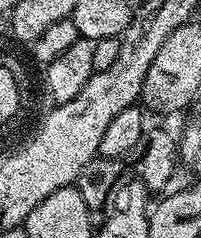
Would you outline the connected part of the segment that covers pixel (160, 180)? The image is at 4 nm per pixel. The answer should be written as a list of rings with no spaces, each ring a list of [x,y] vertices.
[[[148,127],[142,138],[138,140],[137,146],[133,146],[133,150],[129,150],[129,154],[125,159],[110,160],[98,155],[95,159],[89,161],[85,166],[85,170],[81,170],[77,187],[81,198],[85,198],[85,206],[89,206],[92,217],[99,218],[104,215],[103,207],[106,204],[108,207],[109,201],[120,183],[118,180],[122,178],[127,164],[140,176],[136,177],[141,181],[144,188],[154,190],[154,188],[164,187],[163,189],[166,189],[168,187],[166,184],[170,182],[171,175],[175,172],[175,160],[177,161],[176,137],[174,135],[170,136],[163,128]]]

